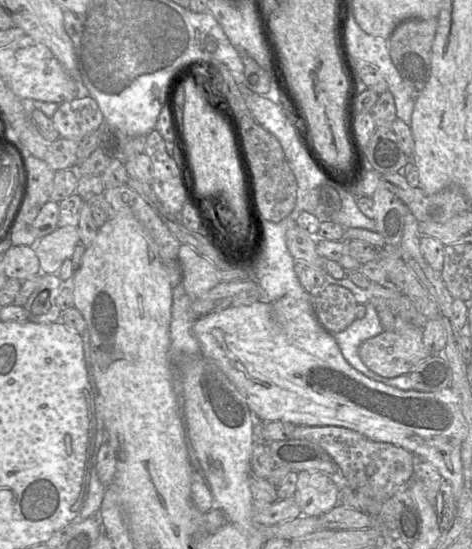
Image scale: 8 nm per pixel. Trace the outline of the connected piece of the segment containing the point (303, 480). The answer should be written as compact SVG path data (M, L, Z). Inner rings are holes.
M300 471L294 499L306 516L319 517L339 503L339 489L331 477L318 471Z

